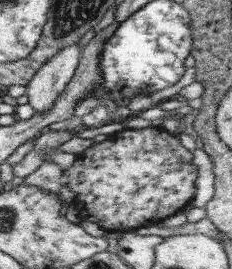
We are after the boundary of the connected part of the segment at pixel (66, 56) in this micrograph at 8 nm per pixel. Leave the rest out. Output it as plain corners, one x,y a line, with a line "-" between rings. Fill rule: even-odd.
78,42
58,51
28,82
26,93
34,113
48,112
78,68
83,49

